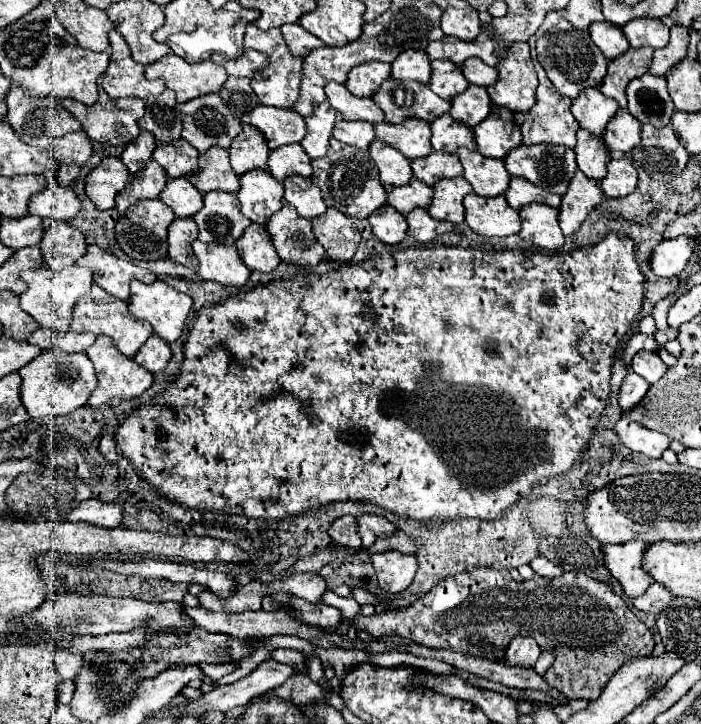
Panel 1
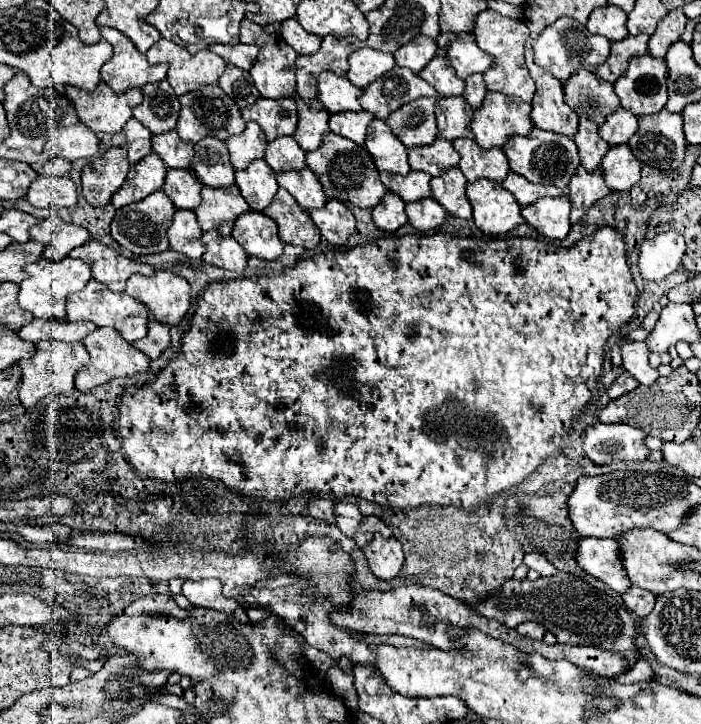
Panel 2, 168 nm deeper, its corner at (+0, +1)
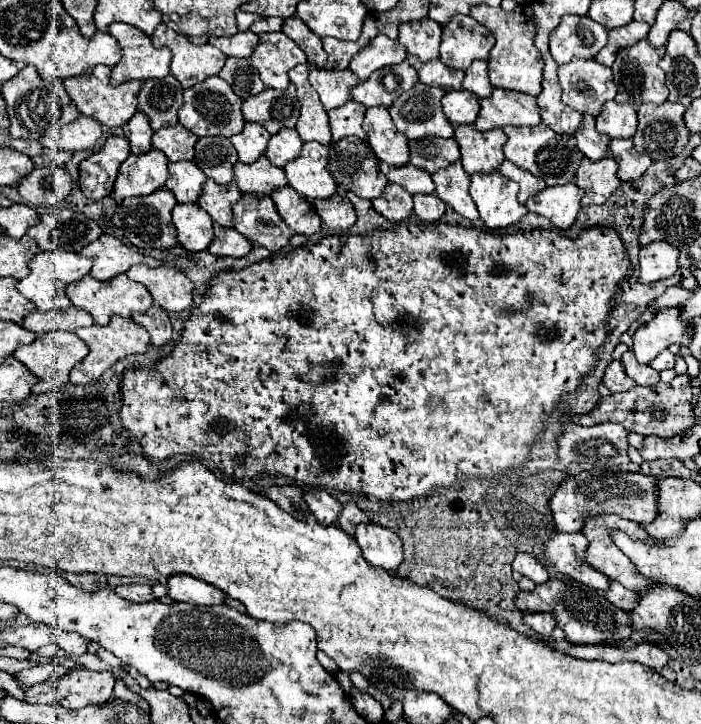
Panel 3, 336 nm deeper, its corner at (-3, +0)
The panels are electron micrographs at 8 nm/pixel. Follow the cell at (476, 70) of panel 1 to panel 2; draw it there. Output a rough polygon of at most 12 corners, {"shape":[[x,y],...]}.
{"shape":[[469,33],[447,49],[459,79],[485,73],[493,57],[483,53]]}

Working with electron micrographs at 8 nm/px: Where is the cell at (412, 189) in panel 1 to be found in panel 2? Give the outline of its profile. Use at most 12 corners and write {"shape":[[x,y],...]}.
{"shape":[[381,173],[381,183],[405,203],[431,195],[431,175]]}

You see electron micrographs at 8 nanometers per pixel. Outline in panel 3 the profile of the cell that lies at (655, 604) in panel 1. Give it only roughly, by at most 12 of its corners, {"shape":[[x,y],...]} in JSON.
{"shape":[[610,582],[606,590],[610,604],[622,610],[634,606],[634,592]]}

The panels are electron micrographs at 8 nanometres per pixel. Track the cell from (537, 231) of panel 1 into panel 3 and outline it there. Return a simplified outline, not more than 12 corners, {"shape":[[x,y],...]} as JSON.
{"shape":[[576,184],[546,186],[526,202],[534,214],[568,230],[584,190]]}

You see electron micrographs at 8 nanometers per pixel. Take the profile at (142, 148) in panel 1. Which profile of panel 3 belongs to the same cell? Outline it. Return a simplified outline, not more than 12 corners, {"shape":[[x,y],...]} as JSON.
{"shape":[[138,112],[130,118],[128,140],[132,154],[152,148],[154,132],[148,116]]}

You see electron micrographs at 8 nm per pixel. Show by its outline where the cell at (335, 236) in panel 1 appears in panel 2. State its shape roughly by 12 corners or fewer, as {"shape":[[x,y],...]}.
{"shape":[[329,199],[309,215],[337,249],[357,231],[351,209]]}

